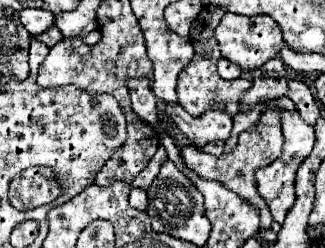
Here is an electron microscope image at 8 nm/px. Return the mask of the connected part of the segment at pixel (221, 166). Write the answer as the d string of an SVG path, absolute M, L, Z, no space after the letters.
M266 112L262 114L260 122L242 132L238 138L238 146L232 152L226 152L222 156L212 156L206 152L200 152L192 146L184 146L182 148L182 158L188 164L188 168L196 170L196 174L204 180L216 180L220 184L224 184L228 190L232 190L234 194L238 194L242 200L246 200L248 204L252 204L258 212L260 212L260 220L262 220L262 230L270 228L272 224L272 216L268 212L268 206L264 204L264 200L260 200L260 194L256 192L256 180L254 180L254 172L256 168L268 166L270 162L274 162L280 154L282 154L282 144L284 144L284 136L280 132L280 114L278 112Z

